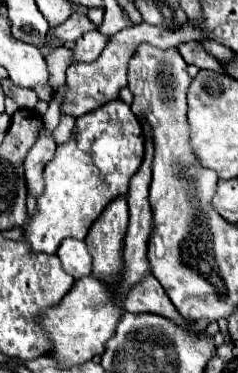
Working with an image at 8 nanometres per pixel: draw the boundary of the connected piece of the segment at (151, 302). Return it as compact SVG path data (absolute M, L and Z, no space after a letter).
M147 275L139 285L135 285L135 289L131 289L131 293L127 295L127 311L135 313L135 315L153 313L153 315L167 317L189 332L203 331L205 326L210 323L210 321L202 319L190 327L187 321L183 321L183 317L177 313L177 309L169 301L165 289L159 285L159 281L153 275Z

